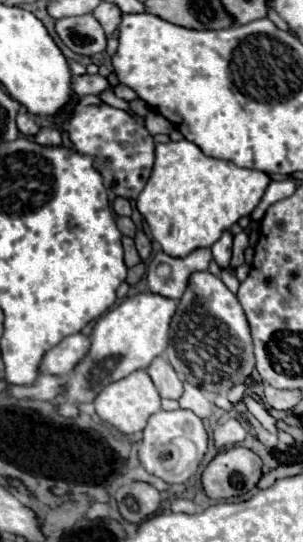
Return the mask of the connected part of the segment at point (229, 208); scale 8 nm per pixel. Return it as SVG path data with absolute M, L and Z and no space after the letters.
M167 142L155 148L153 174L137 198L137 208L151 228L151 238L163 252L181 258L197 248L213 246L239 218L251 216L269 182L271 178L261 170L209 158L193 142Z

